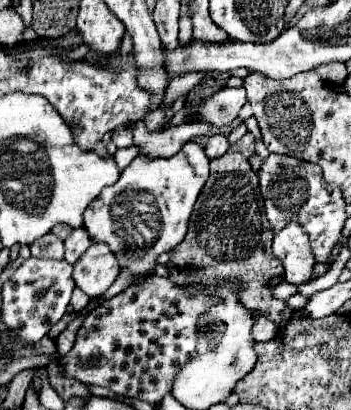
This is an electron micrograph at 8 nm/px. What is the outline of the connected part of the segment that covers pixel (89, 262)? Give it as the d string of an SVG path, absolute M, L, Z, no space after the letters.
M93 244L75 262L73 280L87 296L101 296L119 276L117 256L105 244Z

